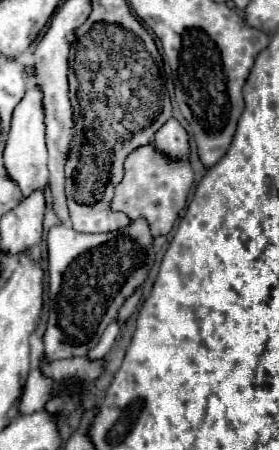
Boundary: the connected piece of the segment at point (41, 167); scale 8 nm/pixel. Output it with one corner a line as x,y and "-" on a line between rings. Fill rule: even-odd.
32,83
24,95
24,99
16,105
12,115
12,129
6,141
4,149
4,165
8,175
18,183
24,197
30,195
30,191
44,187
48,181
48,151
46,151
46,127
44,127
44,105
42,105
44,93
42,87

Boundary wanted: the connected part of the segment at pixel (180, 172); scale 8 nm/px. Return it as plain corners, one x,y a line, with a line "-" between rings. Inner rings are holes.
152,145
140,147
134,153
128,155
126,163
126,175
122,183
116,187
116,197
114,197
114,211
126,211
130,219
146,217
152,229
152,235
168,235
170,229
174,227
180,211
186,207
190,187
194,183
194,171
188,161
170,161
164,155
158,155
-
160,187
162,187
162,197
166,199
168,195
172,197
172,209
162,209
160,213

